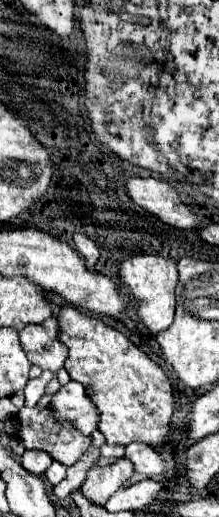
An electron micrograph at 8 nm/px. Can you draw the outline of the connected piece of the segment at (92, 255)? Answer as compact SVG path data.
M77 232L77 234L73 236L73 242L75 242L75 250L85 256L87 268L93 270L95 264L97 264L97 260L99 260L99 250L97 250L95 242L89 240L89 238L87 238L85 234L81 234L81 232Z

